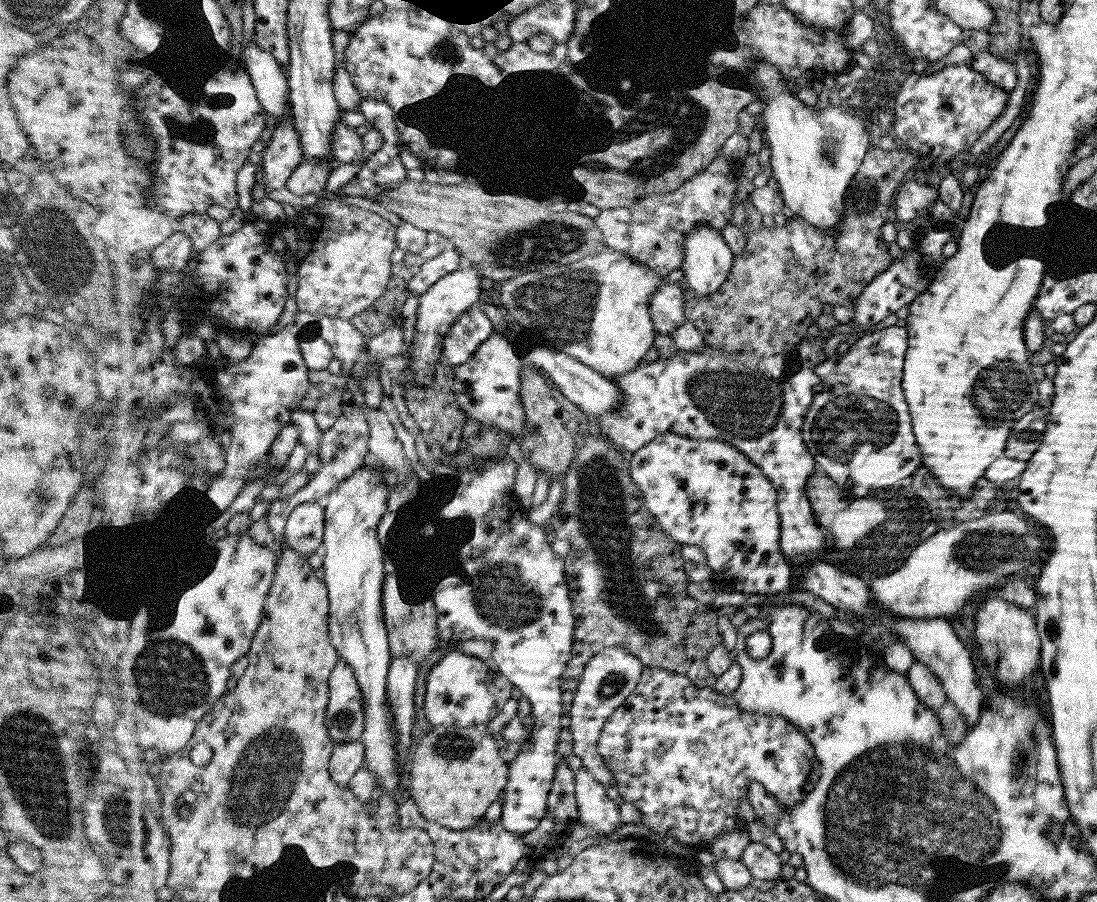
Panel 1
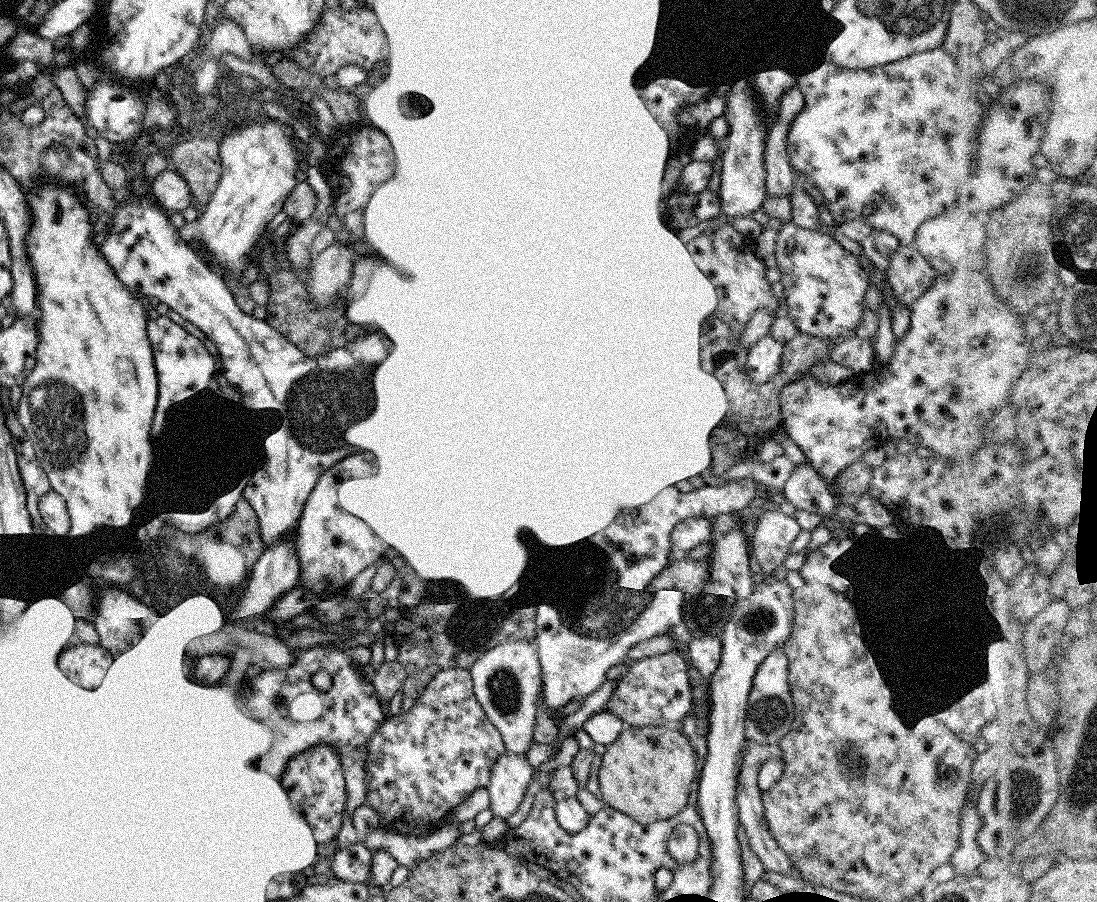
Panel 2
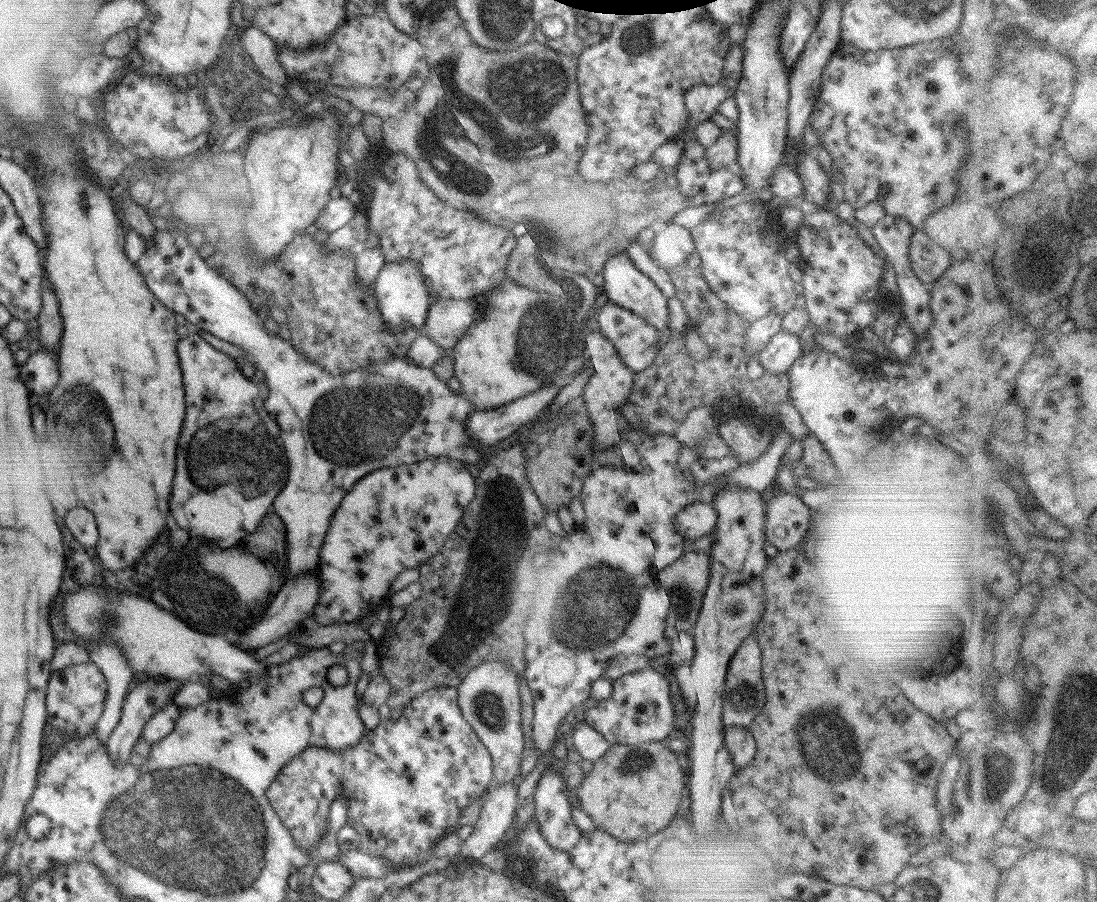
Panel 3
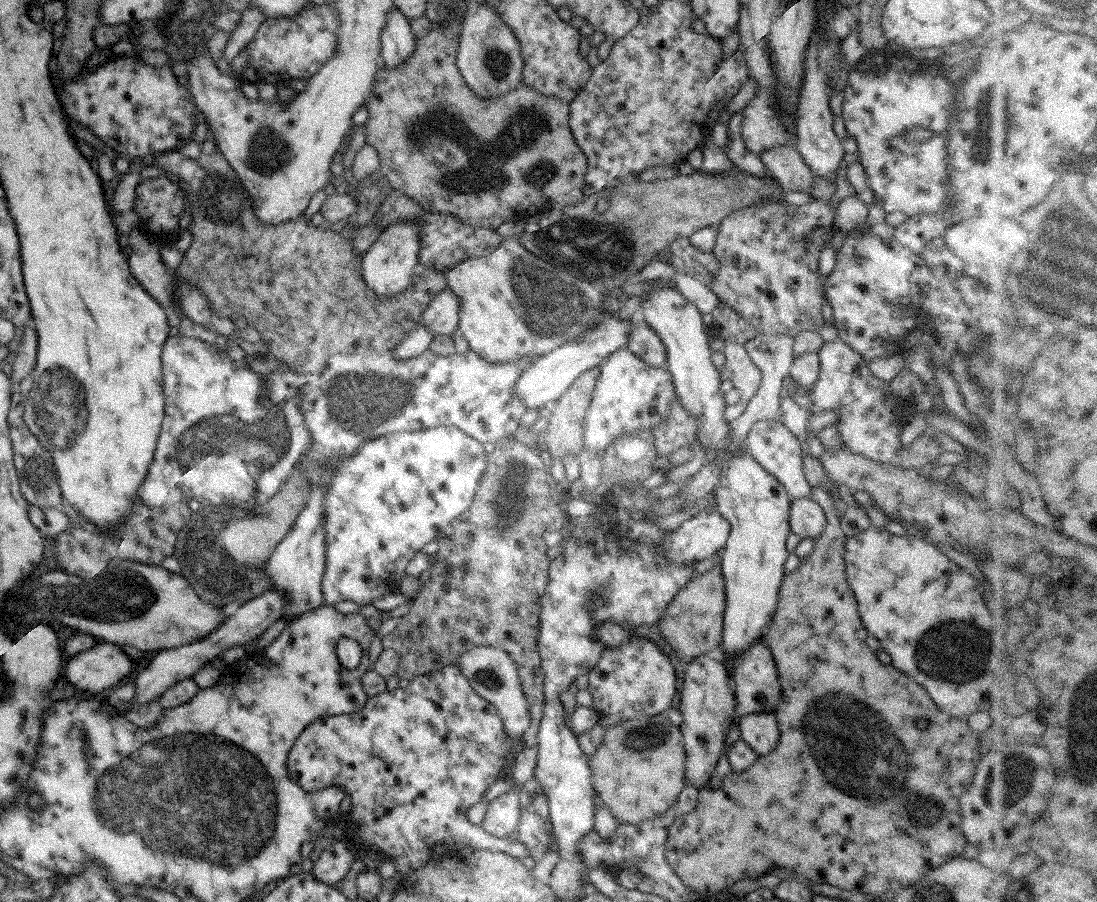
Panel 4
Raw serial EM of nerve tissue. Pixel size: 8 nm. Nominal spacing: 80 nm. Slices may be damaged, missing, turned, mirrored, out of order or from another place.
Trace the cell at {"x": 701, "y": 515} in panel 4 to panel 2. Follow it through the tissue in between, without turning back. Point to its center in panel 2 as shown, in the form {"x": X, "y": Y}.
{"x": 691, "y": 533}

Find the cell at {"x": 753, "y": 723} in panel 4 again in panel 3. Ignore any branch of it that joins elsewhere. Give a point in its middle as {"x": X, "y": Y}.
{"x": 740, "y": 742}

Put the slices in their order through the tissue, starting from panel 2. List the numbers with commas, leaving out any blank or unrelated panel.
2, 3, 1, 4

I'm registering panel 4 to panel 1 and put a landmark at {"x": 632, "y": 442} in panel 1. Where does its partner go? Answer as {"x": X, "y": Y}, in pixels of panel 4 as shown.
{"x": 481, "y": 436}

